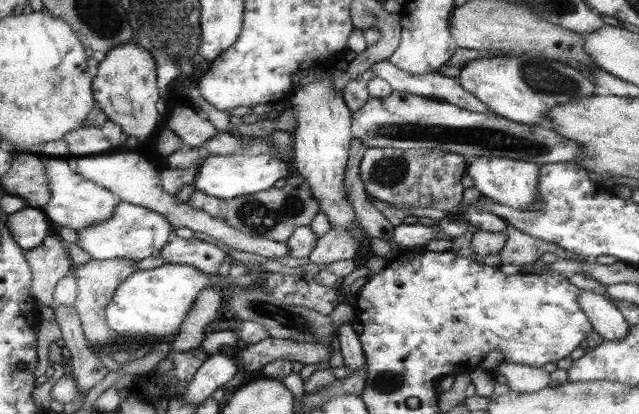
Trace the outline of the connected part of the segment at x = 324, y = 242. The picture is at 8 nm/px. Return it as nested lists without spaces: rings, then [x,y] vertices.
[[[333,226],[319,236],[316,246],[308,257],[312,263],[328,265],[338,260],[354,260],[359,256],[360,251],[358,239],[349,230],[341,229],[341,226]]]

